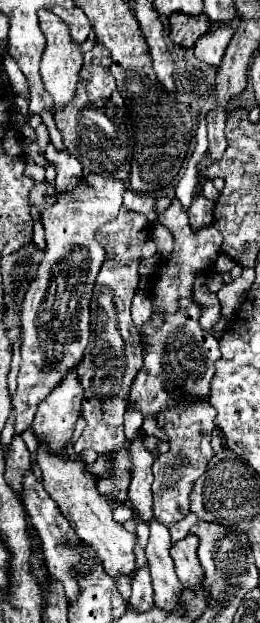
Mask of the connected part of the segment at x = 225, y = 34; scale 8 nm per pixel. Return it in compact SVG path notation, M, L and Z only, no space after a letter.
M223 27L223 29L211 29L207 35L203 35L203 39L197 41L195 45L195 57L199 61L205 61L211 67L219 67L223 53L231 41L231 27Z

